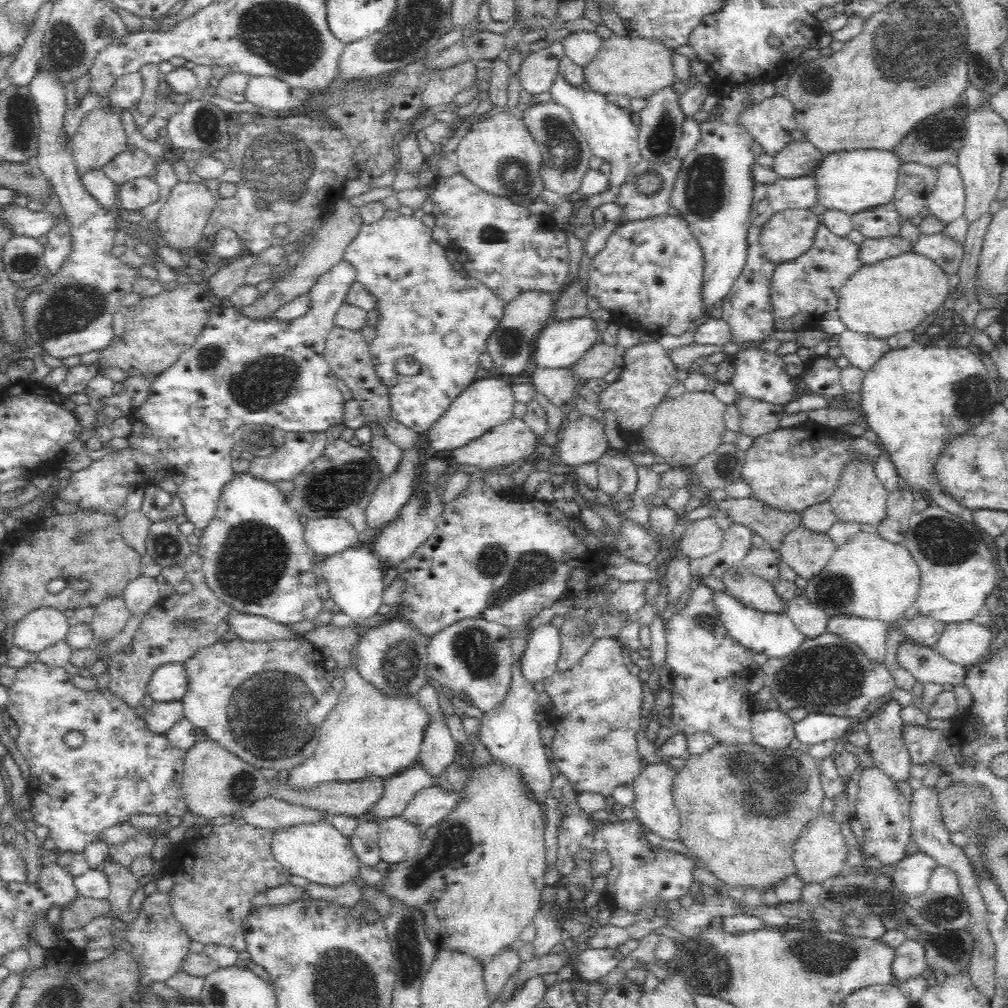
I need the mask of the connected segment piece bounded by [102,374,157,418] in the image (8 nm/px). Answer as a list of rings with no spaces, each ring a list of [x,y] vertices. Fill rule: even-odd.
[[[154,374],[148,376],[130,376],[123,380],[123,390],[118,395],[102,398],[105,405],[116,406],[124,412],[124,416],[131,418],[135,410],[144,404],[150,384],[155,381]]]

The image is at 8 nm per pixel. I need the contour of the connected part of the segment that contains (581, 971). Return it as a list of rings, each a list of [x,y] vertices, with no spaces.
[[[592,948],[576,954],[574,973],[583,981],[595,982],[608,976],[624,960],[618,948]]]

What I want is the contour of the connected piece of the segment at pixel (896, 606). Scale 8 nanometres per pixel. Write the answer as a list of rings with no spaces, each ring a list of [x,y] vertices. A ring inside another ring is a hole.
[[[858,531],[846,538],[840,546],[836,545],[828,564],[807,579],[806,590],[802,592],[805,600],[822,609],[828,616],[854,614],[868,618],[879,618],[886,622],[902,621],[904,611],[909,608],[913,595],[916,594],[920,573],[917,572],[916,561],[901,543],[894,543],[882,538],[878,532]]]

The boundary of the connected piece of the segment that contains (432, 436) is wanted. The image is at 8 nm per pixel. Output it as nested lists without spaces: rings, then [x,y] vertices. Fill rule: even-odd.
[[[496,378],[479,379],[464,387],[452,404],[428,427],[425,442],[436,452],[452,452],[467,442],[486,434],[492,426],[508,420],[513,415],[512,393],[509,384]]]

